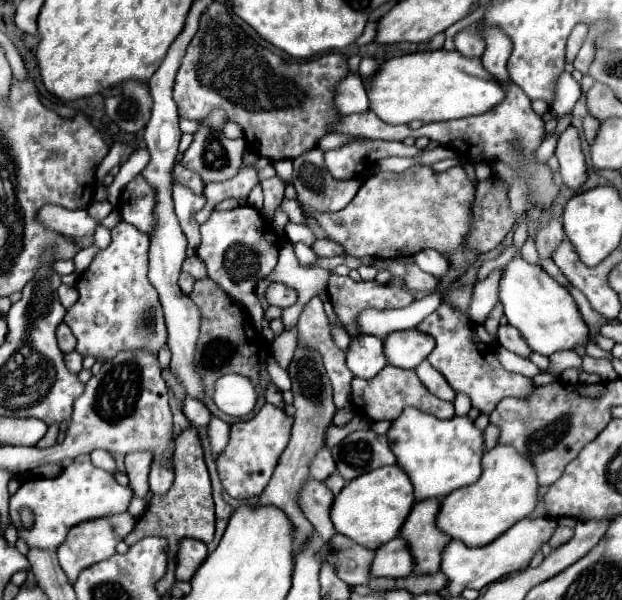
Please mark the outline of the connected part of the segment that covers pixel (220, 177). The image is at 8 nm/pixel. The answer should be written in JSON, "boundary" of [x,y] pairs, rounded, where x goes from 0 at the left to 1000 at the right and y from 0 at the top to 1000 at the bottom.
{"boundary":[[[357,180],[338,183],[338,190],[325,200],[318,200],[318,217],[312,220],[312,233],[305,247],[296,253],[293,273],[305,283],[315,283],[328,303],[360,303],[367,297],[376,297],[389,277],[389,253],[395,247],[392,233],[367,233],[357,223],[357,210],[367,203],[363,187]]]}

